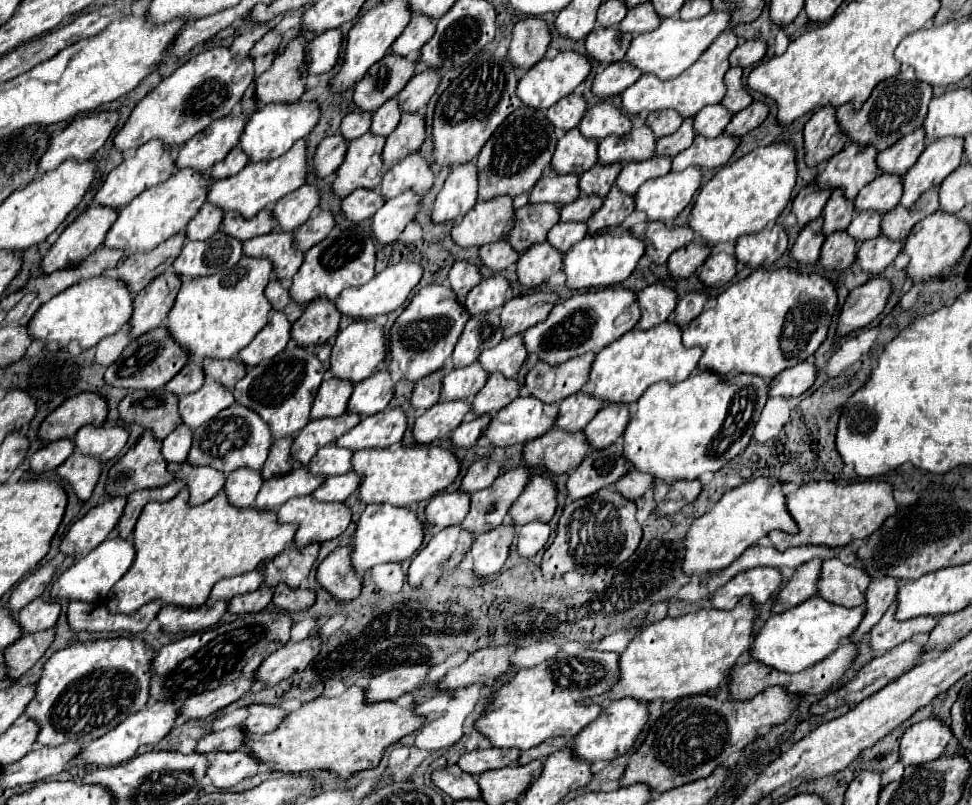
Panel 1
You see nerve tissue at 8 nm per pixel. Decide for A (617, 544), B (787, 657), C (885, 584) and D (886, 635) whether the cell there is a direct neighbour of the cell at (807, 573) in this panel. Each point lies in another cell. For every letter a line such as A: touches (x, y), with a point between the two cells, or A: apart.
A: apart
B: touches (795, 606)
C: apart
D: apart

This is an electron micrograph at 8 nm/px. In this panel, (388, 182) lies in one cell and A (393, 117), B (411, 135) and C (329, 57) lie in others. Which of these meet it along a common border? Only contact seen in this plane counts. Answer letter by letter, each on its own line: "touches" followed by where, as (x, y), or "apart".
A: apart
B: touches (401, 160)
C: apart

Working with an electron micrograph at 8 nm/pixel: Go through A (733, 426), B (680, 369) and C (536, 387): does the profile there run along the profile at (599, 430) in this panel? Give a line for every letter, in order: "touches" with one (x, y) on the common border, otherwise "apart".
A: touches (626, 422)
B: touches (618, 403)
C: apart

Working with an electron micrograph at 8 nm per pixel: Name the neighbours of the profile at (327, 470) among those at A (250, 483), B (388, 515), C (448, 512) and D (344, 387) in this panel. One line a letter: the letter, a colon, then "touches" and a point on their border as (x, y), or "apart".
A: apart
B: apart
C: apart
D: apart

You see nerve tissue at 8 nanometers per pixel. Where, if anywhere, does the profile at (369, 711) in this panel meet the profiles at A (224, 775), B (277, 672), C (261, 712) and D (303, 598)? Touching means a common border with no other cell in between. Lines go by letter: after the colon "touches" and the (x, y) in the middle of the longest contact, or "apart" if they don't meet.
A: touches (255, 756)
B: apart
C: touches (271, 731)
D: apart

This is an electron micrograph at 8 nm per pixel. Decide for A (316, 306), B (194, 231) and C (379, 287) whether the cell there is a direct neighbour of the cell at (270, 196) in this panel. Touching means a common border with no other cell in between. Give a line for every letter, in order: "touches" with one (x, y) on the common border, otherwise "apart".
A: apart
B: touches (214, 206)
C: apart

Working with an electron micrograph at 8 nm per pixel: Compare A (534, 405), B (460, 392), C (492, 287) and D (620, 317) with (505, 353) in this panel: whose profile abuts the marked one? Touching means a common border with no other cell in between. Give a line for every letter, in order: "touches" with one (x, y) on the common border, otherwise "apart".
A: apart
B: touches (482, 368)
C: apart
D: touches (524, 344)

